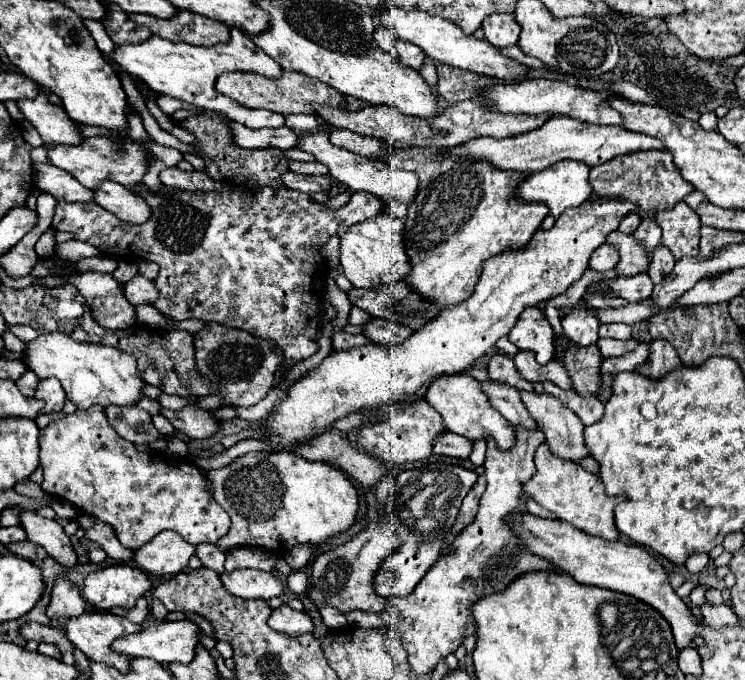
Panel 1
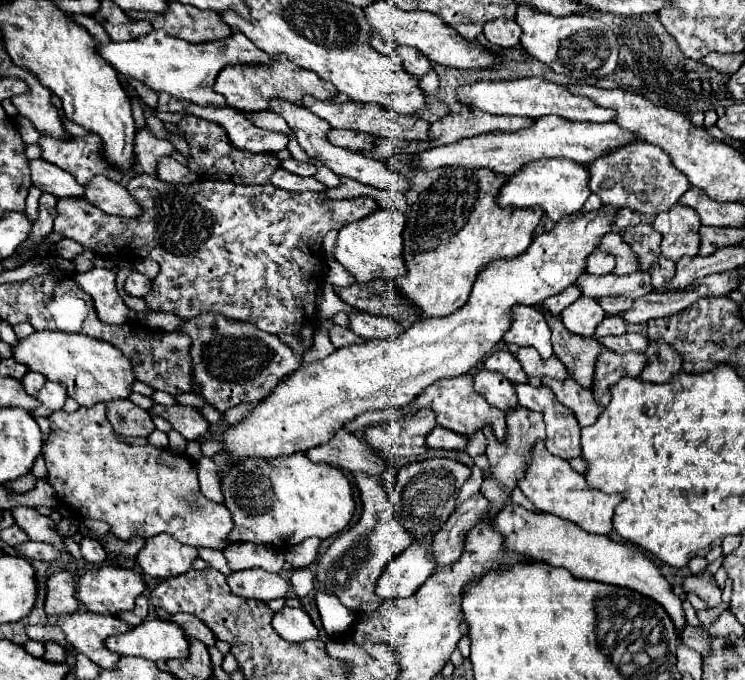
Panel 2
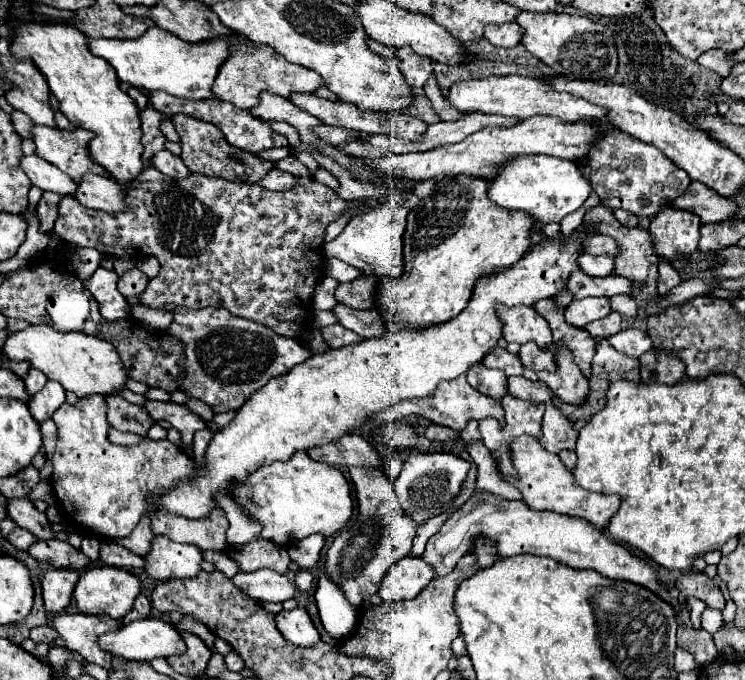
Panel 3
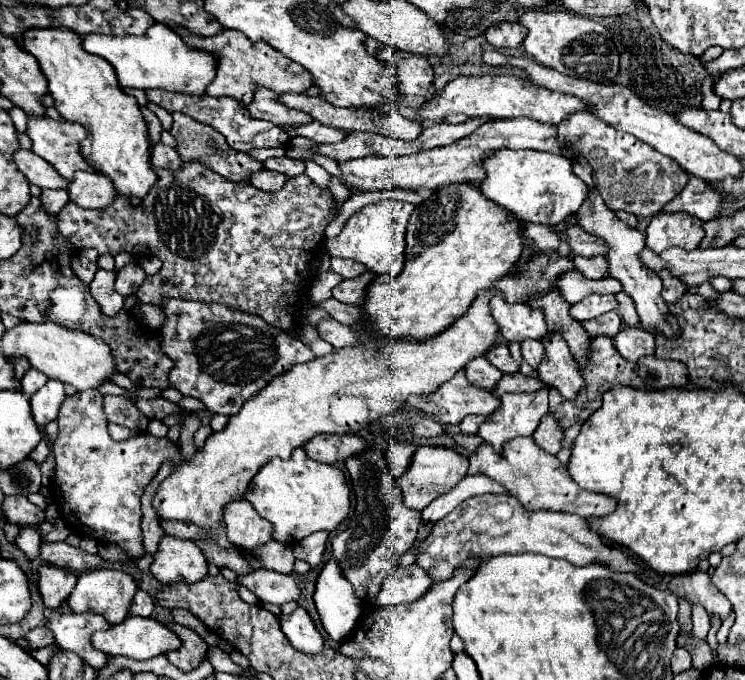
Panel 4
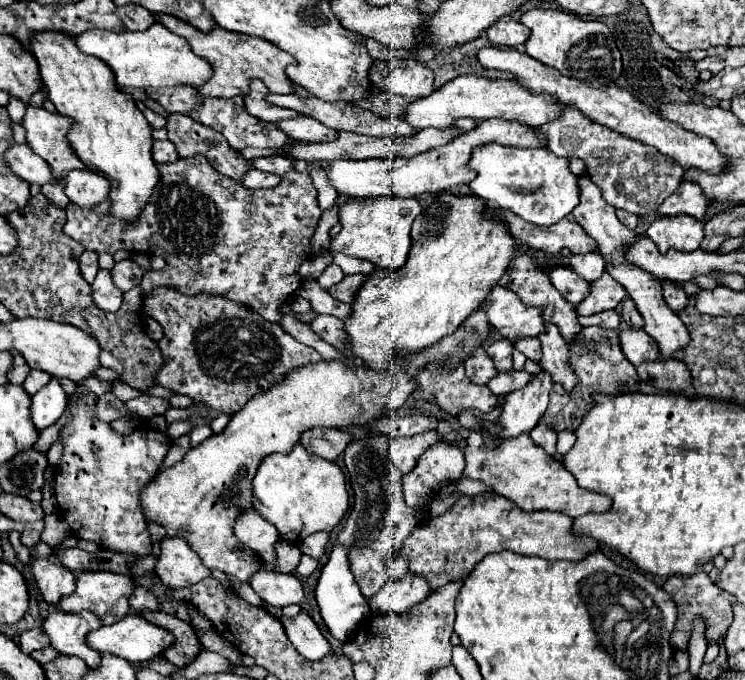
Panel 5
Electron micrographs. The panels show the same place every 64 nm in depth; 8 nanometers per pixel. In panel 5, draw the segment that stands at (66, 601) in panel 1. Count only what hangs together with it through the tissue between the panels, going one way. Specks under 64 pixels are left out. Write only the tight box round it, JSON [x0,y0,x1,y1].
[30,542,76,604]

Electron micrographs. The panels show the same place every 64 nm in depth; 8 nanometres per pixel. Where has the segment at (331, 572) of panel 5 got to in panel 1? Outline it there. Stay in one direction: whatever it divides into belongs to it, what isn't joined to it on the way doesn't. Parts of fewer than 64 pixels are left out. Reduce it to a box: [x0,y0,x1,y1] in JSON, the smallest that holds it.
[320,604,348,630]

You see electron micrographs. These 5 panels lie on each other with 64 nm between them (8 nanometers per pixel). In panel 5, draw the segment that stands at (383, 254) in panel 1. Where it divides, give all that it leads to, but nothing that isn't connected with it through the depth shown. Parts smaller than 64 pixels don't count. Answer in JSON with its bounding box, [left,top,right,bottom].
[330,196,422,272]

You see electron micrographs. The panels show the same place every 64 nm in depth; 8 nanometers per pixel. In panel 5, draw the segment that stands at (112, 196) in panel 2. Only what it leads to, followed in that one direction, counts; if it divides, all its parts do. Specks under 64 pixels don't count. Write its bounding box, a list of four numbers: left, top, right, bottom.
[64,170,110,206]

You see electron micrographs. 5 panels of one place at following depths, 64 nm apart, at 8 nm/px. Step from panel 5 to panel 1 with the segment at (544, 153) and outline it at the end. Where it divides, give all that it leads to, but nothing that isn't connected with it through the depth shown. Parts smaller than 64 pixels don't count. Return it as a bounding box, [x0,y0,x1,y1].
[516,160,592,218]

